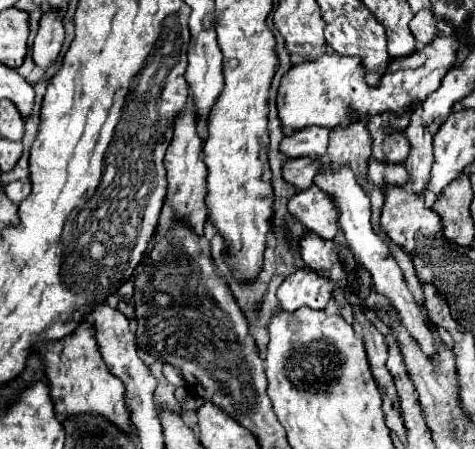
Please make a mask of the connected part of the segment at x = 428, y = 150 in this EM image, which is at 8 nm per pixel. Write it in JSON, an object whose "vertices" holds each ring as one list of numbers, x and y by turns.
{"vertices":[[413,105,415,111,411,115,411,123,405,131,409,143,411,143,411,153,405,161,405,169,411,179,411,189,413,193,423,193,427,183,429,183,429,171,433,165,433,137,427,127,423,127,419,105]]}

